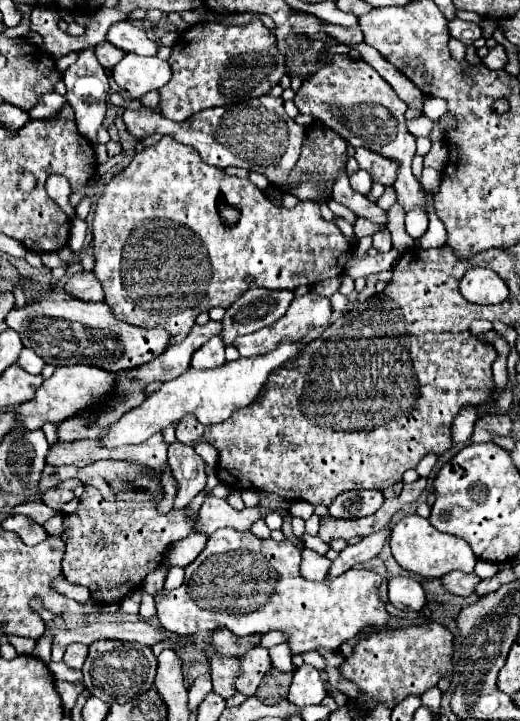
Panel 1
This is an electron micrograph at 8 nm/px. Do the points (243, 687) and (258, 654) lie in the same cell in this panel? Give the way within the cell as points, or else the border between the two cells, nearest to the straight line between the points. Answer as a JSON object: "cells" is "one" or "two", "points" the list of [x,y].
{"cells":"one","points":[[250,671]]}

